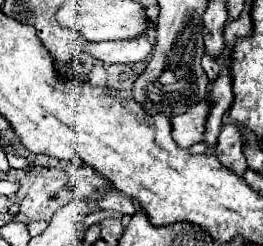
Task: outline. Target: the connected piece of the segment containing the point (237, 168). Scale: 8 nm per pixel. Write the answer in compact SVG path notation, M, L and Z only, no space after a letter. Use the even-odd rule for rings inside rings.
M223 124L223 130L217 138L217 146L213 148L213 152L219 158L219 162L227 168L233 168L237 176L243 176L243 172L247 170L247 162L243 156L243 134L237 126Z

